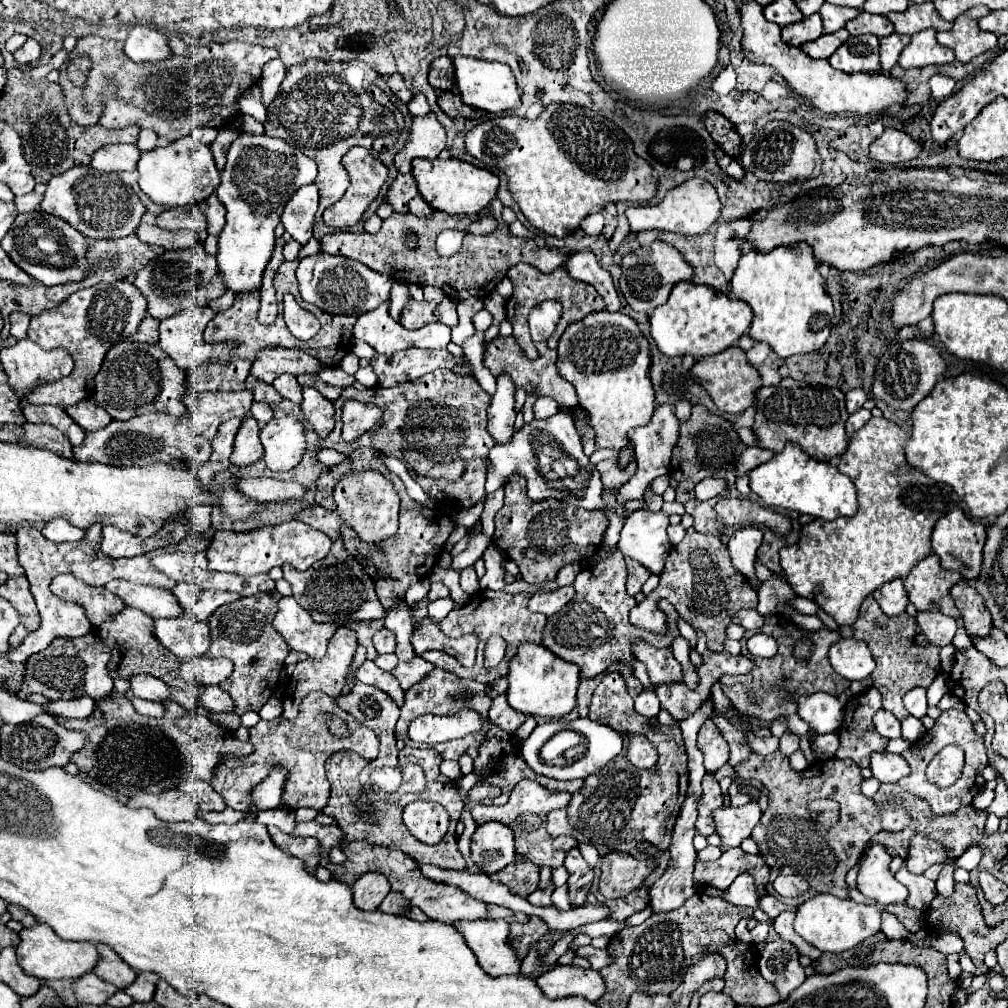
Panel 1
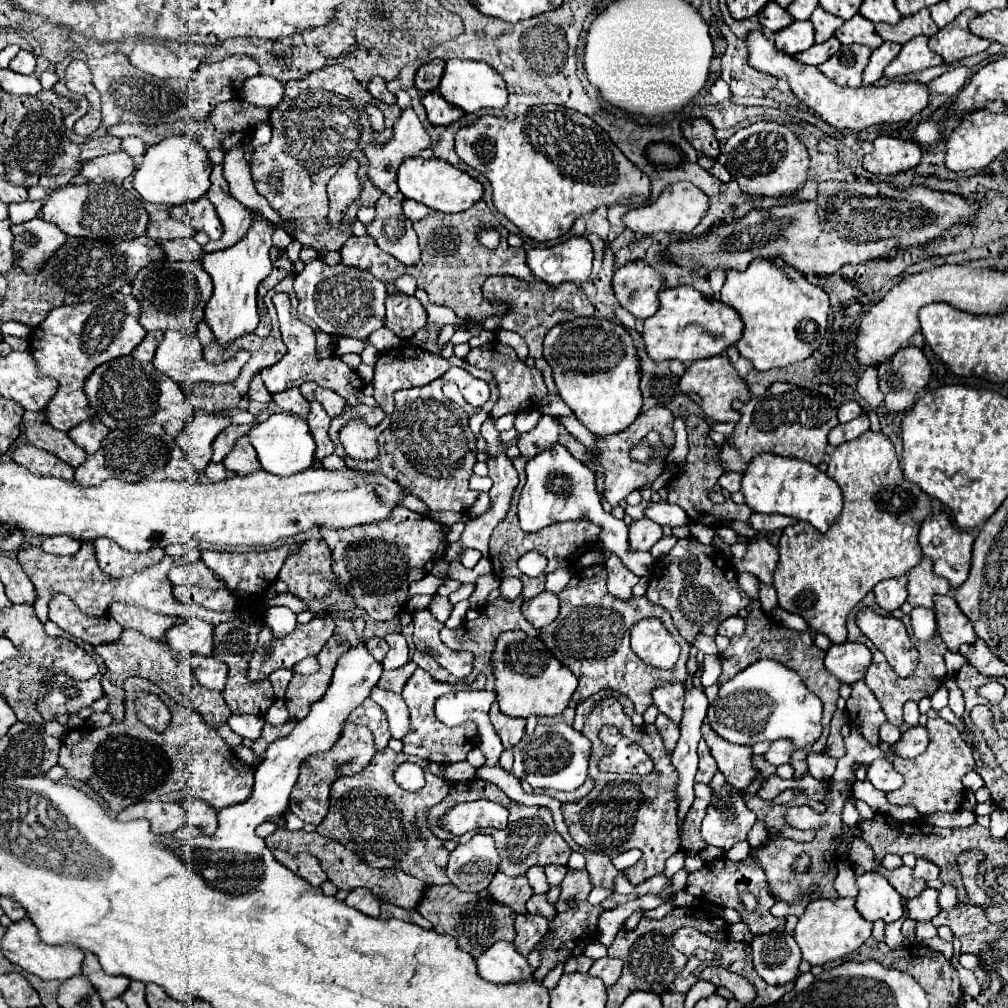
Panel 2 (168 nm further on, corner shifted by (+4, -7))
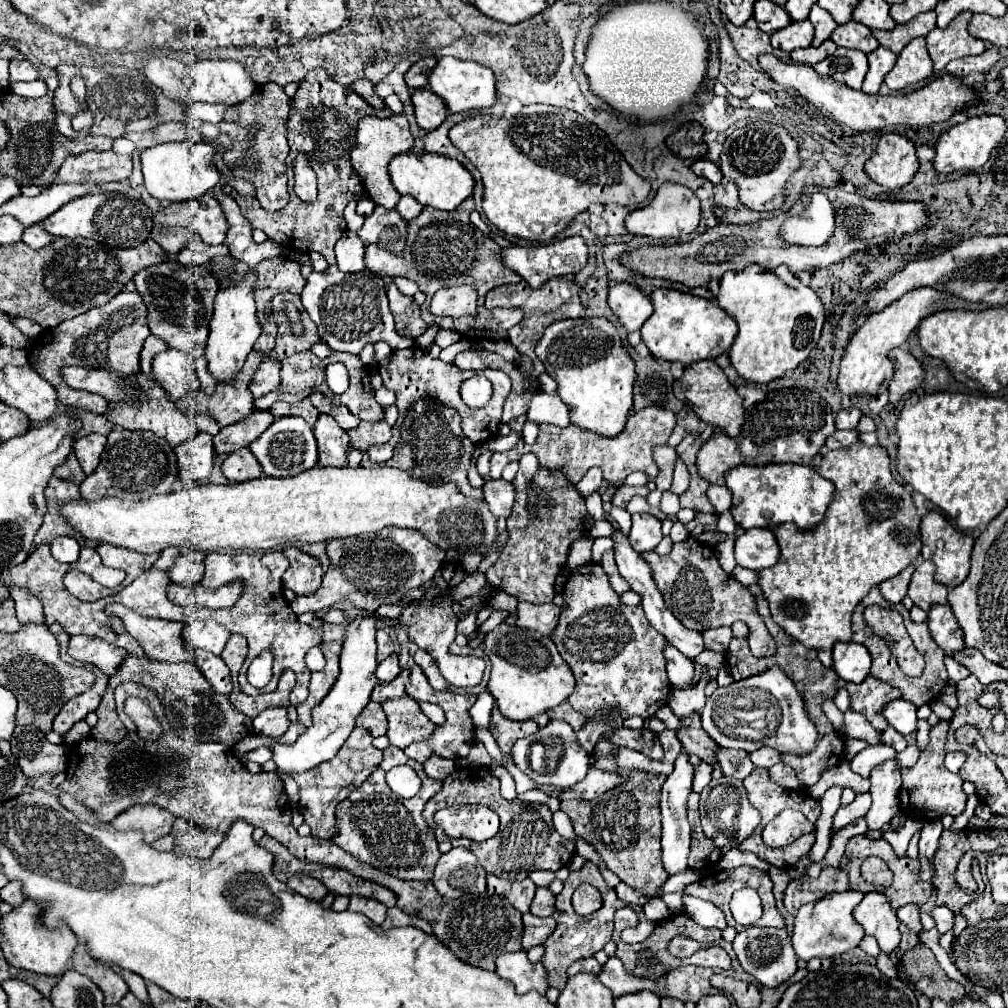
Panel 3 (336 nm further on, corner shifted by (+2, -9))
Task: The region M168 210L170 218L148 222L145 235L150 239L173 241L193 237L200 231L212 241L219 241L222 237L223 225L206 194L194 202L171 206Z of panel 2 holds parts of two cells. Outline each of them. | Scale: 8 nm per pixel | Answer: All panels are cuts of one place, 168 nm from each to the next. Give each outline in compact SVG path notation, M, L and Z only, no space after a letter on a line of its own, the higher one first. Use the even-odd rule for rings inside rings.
M206 194L194 202L171 206L168 210L171 219L177 219L190 225L194 232L201 231L212 241L219 241L222 237L223 225Z
M177 219L148 222L145 235L159 242L185 239L195 235L193 228Z

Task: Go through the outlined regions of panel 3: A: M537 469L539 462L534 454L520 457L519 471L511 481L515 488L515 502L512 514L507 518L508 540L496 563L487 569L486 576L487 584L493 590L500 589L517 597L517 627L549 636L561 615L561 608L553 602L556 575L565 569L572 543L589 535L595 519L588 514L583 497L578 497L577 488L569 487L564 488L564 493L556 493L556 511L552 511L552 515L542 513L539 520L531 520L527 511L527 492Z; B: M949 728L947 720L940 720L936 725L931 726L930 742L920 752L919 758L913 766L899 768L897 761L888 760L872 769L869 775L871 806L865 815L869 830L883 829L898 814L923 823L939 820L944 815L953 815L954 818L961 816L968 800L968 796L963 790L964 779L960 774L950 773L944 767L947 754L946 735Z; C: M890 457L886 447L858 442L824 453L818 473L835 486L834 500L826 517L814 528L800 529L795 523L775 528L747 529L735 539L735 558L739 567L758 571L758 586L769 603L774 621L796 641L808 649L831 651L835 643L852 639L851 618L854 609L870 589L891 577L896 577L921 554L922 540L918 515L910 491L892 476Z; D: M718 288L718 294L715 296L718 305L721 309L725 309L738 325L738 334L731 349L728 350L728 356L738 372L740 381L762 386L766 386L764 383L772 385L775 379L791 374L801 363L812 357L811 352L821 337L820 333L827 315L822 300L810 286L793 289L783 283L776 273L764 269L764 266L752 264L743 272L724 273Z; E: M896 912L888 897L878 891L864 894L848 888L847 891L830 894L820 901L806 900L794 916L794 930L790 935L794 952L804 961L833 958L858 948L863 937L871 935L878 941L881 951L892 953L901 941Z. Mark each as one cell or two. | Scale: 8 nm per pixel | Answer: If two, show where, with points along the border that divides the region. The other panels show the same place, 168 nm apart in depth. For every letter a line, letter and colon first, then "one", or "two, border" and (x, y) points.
A: two, border (519, 602), (536, 603), (552, 602)
B: two, border (900, 768), (901, 786), (898, 797), (901, 813)
C: two, border (773, 528), (772, 532), (779, 547), (779, 559), (771, 566), (758, 571)
D: one
E: two, border (865, 894), (852, 911), (853, 918), (862, 927), (865, 935)

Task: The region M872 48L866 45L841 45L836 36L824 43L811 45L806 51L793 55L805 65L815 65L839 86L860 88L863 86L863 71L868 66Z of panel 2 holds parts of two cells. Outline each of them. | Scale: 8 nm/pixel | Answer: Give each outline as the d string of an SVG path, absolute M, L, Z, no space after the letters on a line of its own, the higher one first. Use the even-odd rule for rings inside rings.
M833 36L824 43L811 45L806 51L796 53L793 57L798 60L799 63L818 66L821 65L821 63L828 61L834 53L838 52L840 47L841 43L838 42L836 36Z
M841 45L828 61L817 68L839 86L860 88L863 86L863 71L868 66L872 48L866 45Z

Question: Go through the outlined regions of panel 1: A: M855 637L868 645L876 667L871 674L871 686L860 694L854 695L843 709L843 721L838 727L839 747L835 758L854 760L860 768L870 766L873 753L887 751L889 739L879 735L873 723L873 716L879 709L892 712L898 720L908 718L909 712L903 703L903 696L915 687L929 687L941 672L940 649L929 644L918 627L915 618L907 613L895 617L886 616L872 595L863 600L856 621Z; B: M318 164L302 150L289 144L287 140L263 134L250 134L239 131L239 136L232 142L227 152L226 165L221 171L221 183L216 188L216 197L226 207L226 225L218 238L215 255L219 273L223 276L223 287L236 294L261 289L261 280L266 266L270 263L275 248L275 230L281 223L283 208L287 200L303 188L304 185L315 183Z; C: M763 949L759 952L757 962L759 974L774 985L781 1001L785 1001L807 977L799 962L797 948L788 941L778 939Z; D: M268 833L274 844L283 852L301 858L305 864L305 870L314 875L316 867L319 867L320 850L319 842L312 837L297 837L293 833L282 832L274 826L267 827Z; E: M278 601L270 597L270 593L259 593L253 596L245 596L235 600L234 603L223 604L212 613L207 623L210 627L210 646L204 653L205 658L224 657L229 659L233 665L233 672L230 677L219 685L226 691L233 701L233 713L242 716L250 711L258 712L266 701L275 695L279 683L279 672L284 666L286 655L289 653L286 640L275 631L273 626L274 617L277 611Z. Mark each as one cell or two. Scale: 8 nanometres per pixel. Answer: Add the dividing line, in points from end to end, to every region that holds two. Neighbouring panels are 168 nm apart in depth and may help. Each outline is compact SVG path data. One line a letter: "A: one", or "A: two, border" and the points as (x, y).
A: two, border (871, 684), (879, 691), (882, 708)
B: one
C: one
D: one
E: one

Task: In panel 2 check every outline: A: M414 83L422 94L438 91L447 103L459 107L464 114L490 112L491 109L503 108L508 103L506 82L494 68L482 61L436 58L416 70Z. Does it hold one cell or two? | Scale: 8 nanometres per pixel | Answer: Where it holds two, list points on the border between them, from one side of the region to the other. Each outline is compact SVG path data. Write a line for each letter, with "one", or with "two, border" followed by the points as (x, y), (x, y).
A: two, border (445, 60), (441, 77), (436, 87), (437, 90)

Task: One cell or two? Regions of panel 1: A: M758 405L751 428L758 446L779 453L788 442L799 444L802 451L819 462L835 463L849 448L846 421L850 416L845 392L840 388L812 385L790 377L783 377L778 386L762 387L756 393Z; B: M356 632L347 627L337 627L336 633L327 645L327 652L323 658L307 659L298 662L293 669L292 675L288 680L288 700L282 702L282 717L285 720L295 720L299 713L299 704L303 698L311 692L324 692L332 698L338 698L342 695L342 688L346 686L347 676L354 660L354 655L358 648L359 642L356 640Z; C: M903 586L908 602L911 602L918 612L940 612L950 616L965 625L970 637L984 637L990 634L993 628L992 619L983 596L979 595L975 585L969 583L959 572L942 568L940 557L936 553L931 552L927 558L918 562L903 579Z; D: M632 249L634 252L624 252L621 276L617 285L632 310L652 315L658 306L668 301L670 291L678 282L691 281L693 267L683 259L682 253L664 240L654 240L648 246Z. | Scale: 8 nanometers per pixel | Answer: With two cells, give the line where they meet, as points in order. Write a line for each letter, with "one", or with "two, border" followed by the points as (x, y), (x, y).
A: one
B: one
C: two, border (963, 579), (960, 579), (949, 590), (954, 605), (960, 614), (960, 621)
D: one

